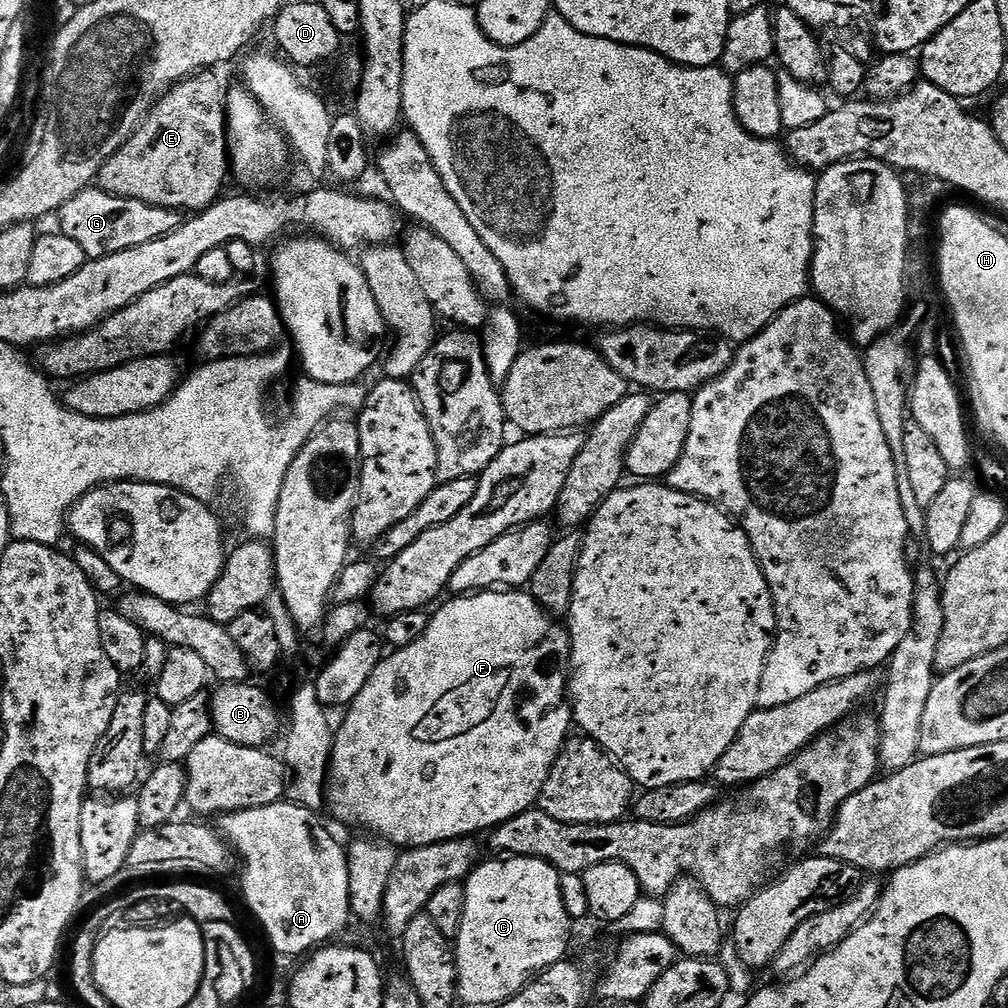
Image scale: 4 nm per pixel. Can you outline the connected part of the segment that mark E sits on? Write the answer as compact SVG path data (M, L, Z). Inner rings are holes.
M212 70L197 72L165 94L153 106L144 125L102 166L99 187L115 196L134 198L159 208L183 210L188 214L199 214L221 199L225 191L224 179L230 176L228 93L216 75Z

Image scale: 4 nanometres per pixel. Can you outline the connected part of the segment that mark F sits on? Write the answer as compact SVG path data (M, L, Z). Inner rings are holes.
M489 590L456 594L448 599L439 605L441 608L436 613L431 613L420 638L405 648L389 651L374 674L370 674L370 682L362 686L362 694L358 694L358 698L348 705L343 713L344 721L335 729L331 764L328 767L326 804L329 809L332 807L335 819L353 829L367 830L404 850L447 840L472 838L477 835L475 832L495 830L499 824L505 824L510 818L529 811L539 801L546 778L564 748L564 741L569 739L574 728L568 690L572 638L568 635L567 627L549 616L548 611L528 590Z

